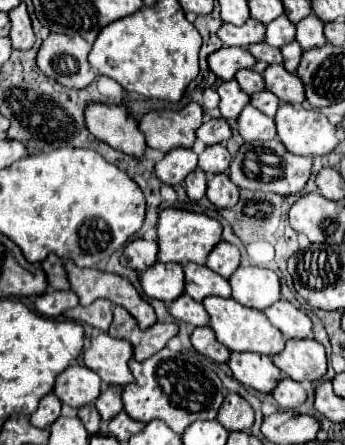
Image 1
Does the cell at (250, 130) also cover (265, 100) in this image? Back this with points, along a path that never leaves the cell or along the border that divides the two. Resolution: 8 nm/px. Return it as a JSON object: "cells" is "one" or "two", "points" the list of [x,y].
{"cells":"two","points":[[250,104],[253,105],[256,109],[259,109],[262,113],[264,113],[264,115],[268,115],[268,117],[275,118]]}

